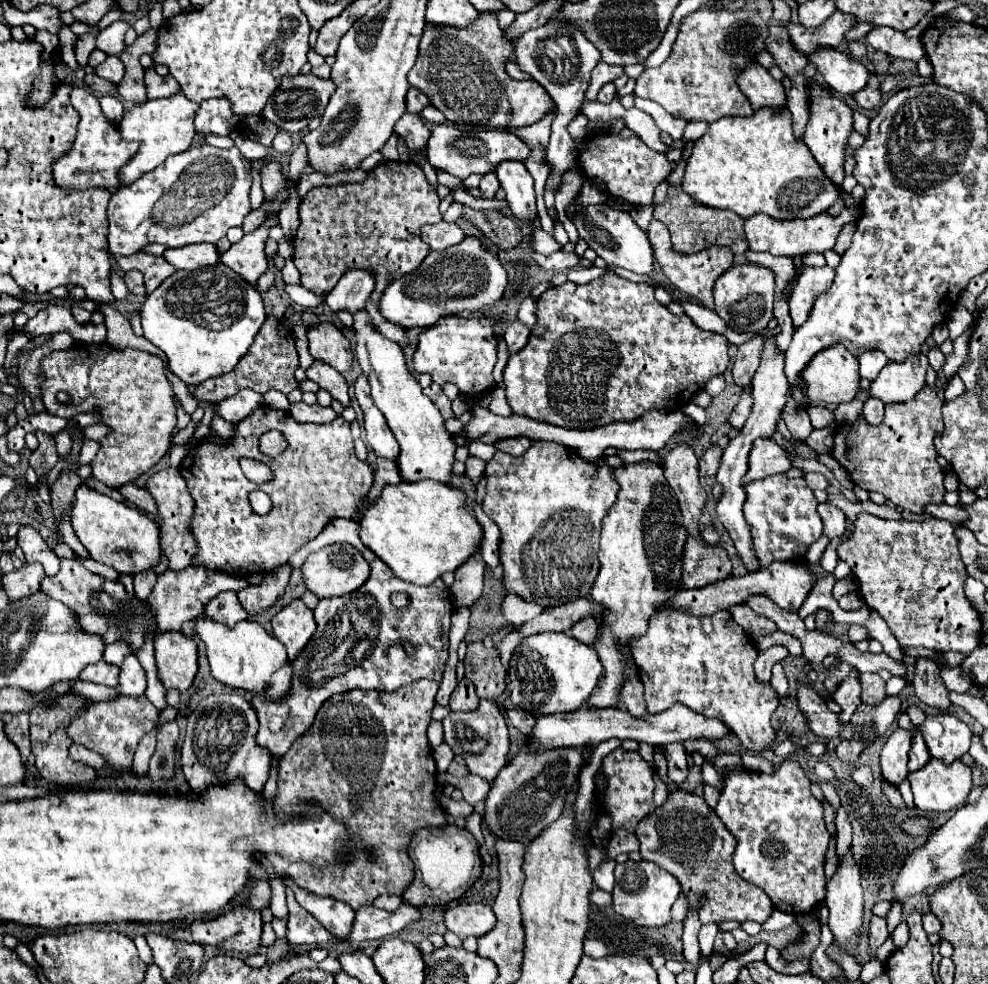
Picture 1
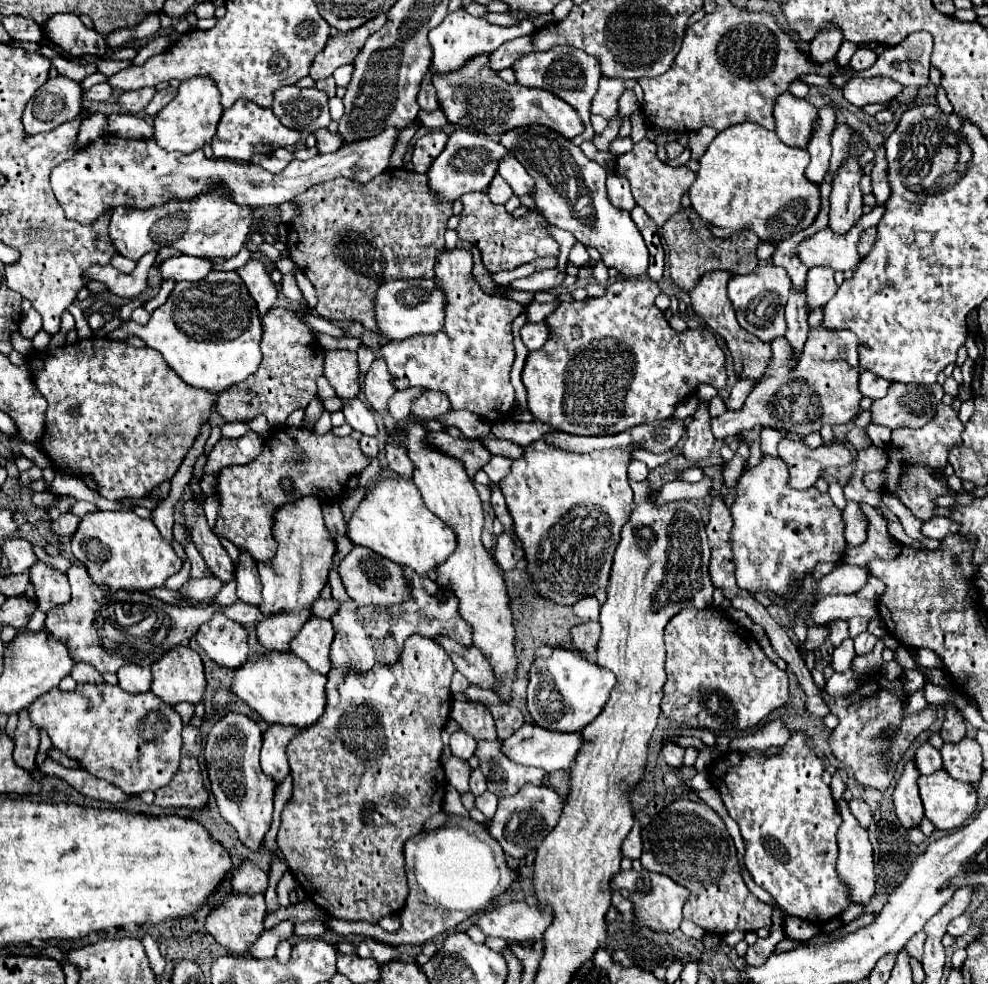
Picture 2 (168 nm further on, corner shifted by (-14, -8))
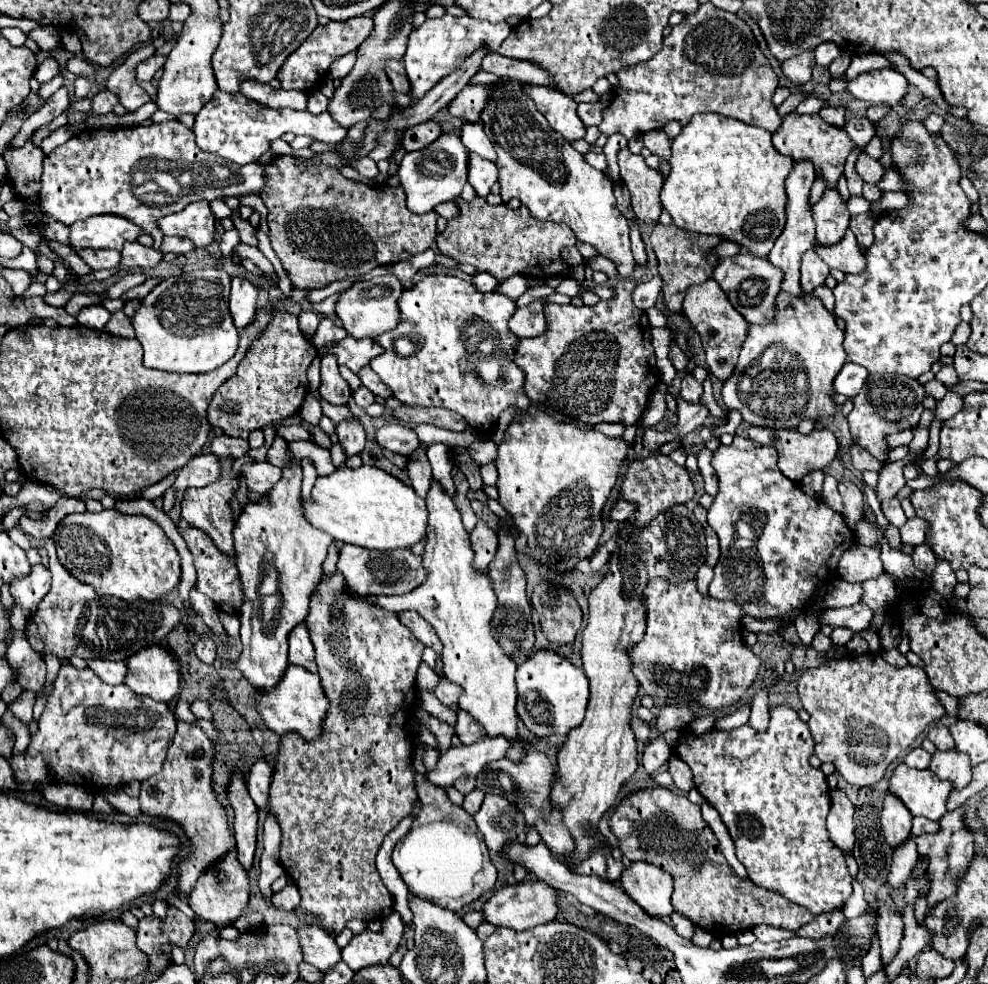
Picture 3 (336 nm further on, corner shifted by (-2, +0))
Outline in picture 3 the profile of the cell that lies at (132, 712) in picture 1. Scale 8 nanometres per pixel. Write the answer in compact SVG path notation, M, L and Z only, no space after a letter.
M63 665L55 679L53 691L49 693L49 703L39 719L39 729L31 737L23 759L11 759L9 763L15 773L15 779L19 783L33 783L35 791L39 793L41 785L51 783L83 785L91 791L119 789L129 781L145 781L161 771L167 747L175 735L175 727L177 721L169 711L167 703L153 701L149 697L139 697L125 685L103 683L91 669L75 669L71 665Z

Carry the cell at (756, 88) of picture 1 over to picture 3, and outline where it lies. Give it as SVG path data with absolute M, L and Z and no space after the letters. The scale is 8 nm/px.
M789 113L787 117L783 117L781 127L773 133L773 147L779 153L789 155L793 161L803 161L803 159L811 161L815 173L825 179L825 187L835 189L837 181L843 177L843 165L849 157L849 151L855 149L855 143L849 139L845 129L829 125L819 117L819 113L811 113L811 115Z

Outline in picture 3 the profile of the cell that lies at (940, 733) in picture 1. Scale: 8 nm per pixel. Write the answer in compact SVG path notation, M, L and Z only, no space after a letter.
M935 751L929 769L939 777L953 783L953 789L963 789L971 781L971 765L967 755L959 751Z

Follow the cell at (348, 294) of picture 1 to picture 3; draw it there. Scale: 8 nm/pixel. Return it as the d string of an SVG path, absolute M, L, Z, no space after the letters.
M325 317L325 319L321 319L321 323L319 323L315 335L311 337L311 341L315 343L317 349L321 349L327 343L339 343L345 337L347 337L347 331L343 331L343 327L337 327L331 319Z

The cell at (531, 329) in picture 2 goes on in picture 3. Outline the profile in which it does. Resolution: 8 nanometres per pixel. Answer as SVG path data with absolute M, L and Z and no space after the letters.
M535 301L527 307L515 309L511 321L511 331L523 339L523 337L537 337L545 333L545 315L543 315L543 301Z

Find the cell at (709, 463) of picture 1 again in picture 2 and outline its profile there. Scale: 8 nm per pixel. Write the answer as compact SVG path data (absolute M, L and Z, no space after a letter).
M703 475L703 479L697 483L671 481L671 483L665 483L655 493L655 503L663 505L669 501L677 501L677 499L703 499L711 493L711 489L713 489L713 479L709 475Z

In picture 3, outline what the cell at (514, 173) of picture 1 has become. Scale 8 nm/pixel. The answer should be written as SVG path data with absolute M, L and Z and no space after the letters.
M463 123L461 125L461 133L459 133L463 145L467 147L467 151L473 151L473 153L479 153L481 157L489 159L489 161L495 161L495 147L493 143L489 141L489 137L485 135L483 131L483 125L481 123Z

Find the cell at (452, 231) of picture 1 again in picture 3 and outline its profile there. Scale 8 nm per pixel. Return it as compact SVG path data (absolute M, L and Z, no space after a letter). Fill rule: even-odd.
M429 275L413 289L405 289L401 293L399 325L379 335L377 343L383 345L385 353L371 359L371 369L381 377L381 381L389 387L389 391L401 391L399 399L403 403L451 409L463 419L467 419L469 427L473 429L481 427L483 433L493 433L501 411L509 407L527 409L531 405L529 397L523 391L525 375L513 361L517 335L507 325L513 311L515 301L509 299L507 295L477 293L473 285L463 279ZM403 343L409 343L411 351L401 351Z

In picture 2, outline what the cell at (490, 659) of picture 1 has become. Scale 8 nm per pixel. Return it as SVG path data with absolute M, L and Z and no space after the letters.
M437 637L445 651L451 655L457 671L461 671L471 685L477 685L481 689L495 689L495 673L491 671L491 663L487 663L485 655L477 647L461 647L449 637Z

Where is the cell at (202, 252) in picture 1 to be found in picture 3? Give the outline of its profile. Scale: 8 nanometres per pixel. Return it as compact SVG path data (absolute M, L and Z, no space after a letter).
M137 241L125 243L121 249L121 267L155 267L161 263L161 251L155 251L153 247L145 247Z

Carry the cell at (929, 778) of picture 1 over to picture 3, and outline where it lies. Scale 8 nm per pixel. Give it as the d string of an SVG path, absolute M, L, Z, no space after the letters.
M899 763L889 779L887 793L901 799L911 815L939 821L947 813L945 803L951 793L951 783L935 777L929 769L919 771Z

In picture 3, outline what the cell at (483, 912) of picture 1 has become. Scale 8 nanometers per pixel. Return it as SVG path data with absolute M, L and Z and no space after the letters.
M543 881L515 883L515 885L509 885L509 887L503 887L483 907L485 921L489 921L497 927L511 927L515 931L525 931L525 929L549 923L557 917L557 911L559 911L557 891Z

